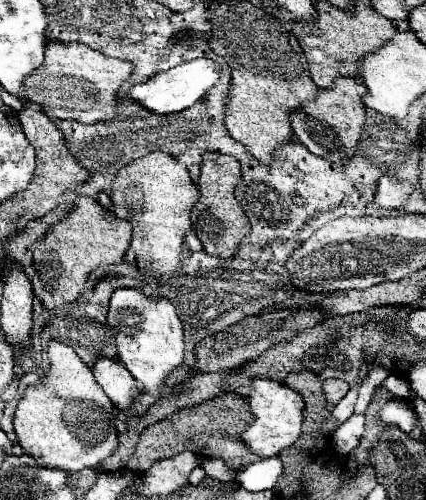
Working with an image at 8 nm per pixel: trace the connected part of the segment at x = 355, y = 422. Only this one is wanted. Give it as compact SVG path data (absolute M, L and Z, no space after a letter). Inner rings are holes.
M354 414L348 421L344 421L336 433L334 433L334 443L336 447L342 451L342 453L350 453L360 437L362 437L362 431L364 431L365 417L363 414Z

